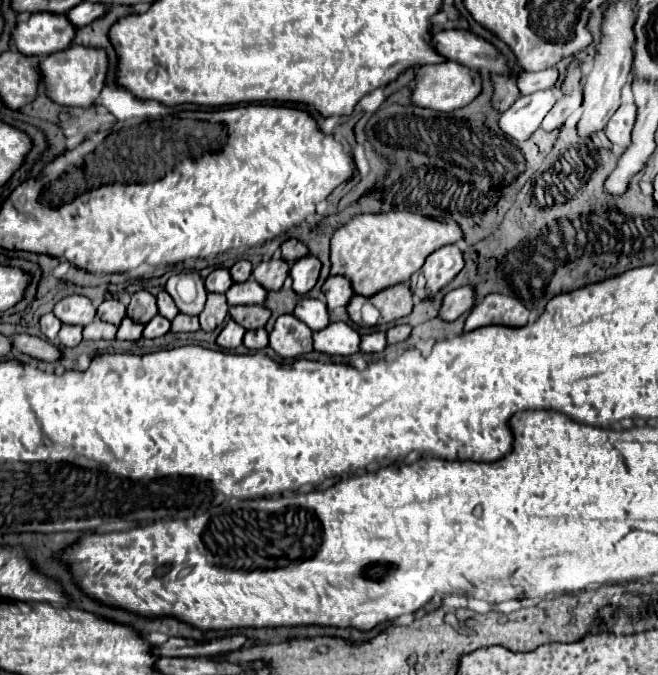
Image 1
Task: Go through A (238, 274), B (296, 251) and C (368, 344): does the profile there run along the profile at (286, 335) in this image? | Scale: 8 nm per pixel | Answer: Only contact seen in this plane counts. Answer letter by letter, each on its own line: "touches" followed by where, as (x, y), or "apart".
A: apart
B: apart
C: apart

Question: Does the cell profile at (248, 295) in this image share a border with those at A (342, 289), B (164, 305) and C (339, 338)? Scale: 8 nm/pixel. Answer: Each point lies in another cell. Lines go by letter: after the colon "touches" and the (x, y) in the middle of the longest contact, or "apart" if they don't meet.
A: apart
B: apart
C: apart

